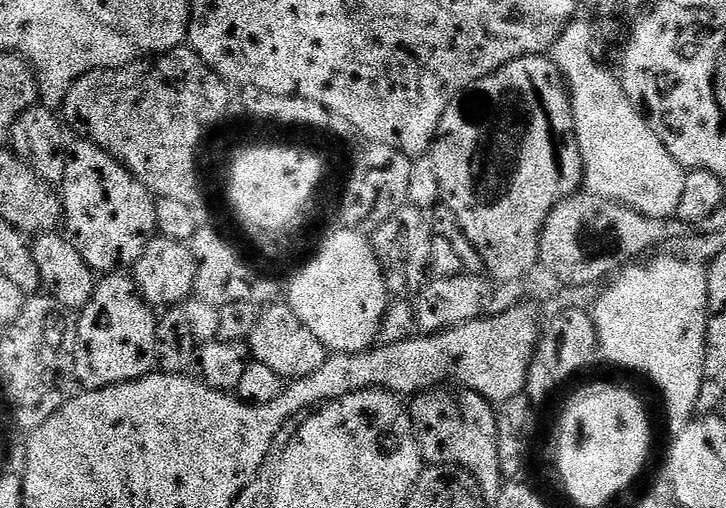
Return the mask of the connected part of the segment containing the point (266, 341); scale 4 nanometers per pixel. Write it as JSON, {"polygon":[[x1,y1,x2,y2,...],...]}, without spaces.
{"polygon":[[273,302,261,311,257,325,254,326,250,337,251,359,262,362,262,366,270,366,270,370,274,370,274,374,278,374,280,379,285,382,301,380,314,374,314,370,318,370,318,366,322,366,322,362,326,362,329,355,330,353,324,344,318,342,318,338,314,338,314,334,310,334,310,330,306,330,306,326,302,326,298,314,294,314,294,310,284,302]]}

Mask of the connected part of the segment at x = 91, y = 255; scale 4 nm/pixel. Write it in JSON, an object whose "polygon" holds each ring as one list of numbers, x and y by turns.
{"polygon":[[87,138,67,153,62,185,63,223,78,254,96,274,131,269,157,231,156,200,114,157]]}

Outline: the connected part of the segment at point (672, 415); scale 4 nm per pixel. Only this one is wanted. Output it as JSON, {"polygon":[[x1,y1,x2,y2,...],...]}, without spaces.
{"polygon":[[645,259,625,267,615,277,617,280,605,287,590,315,596,323,602,356,620,368,641,372,656,383,657,390,664,395,671,431,678,433,697,415,698,390,702,390,708,333,708,273,701,265,661,259]]}

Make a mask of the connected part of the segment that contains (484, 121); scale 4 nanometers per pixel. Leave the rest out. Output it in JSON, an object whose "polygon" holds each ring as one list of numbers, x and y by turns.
{"polygon":[[551,55,523,56,506,66,502,66,494,74,482,78,473,88,468,88,450,106,446,106,446,114,442,114,442,122,436,131,436,139,433,140,430,149,430,157,434,162,434,170,437,171,438,186,440,187,440,200,457,216,457,222,464,231,466,238,473,243,474,249,482,256,485,262,487,275,493,281,520,280,532,267,540,264,539,244,543,226,550,212,564,199,581,191,584,183,584,167,582,166,582,154,576,141,574,128,574,114,572,113,572,99,568,97,568,85,560,68]]}

